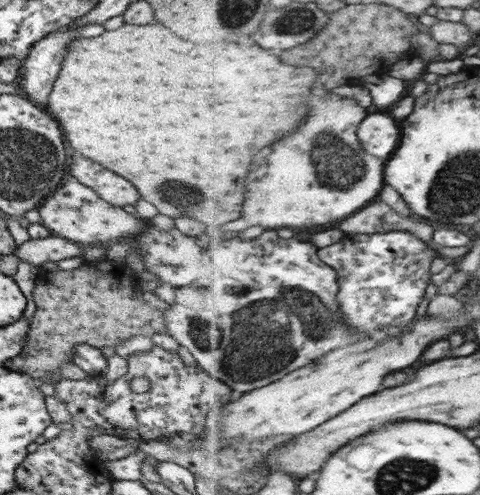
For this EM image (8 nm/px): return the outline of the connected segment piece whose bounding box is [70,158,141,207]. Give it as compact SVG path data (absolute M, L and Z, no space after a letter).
M76 158L70 166L70 174L78 182L89 186L102 200L123 207L126 204L135 205L141 198L135 186L122 176L102 168L100 164L88 160L88 158Z

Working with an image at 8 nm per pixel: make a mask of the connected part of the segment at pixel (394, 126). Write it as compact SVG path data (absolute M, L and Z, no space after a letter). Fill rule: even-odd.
M371 114L366 122L362 122L359 135L370 154L389 160L398 150L403 132L398 119L390 114Z

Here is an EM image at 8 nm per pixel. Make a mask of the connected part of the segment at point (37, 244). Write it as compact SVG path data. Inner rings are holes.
M51 235L39 239L29 239L17 246L15 255L22 262L41 268L44 262L58 262L83 254L79 243L67 238Z

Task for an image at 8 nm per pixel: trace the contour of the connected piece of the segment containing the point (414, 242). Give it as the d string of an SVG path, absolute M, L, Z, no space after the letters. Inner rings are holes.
M395 231L386 234L348 235L344 240L320 250L321 258L336 267L341 277L341 294L338 296L345 321L359 332L379 332L387 326L407 326L416 316L426 296L428 282L432 280L433 264L441 253L434 250L414 233Z

